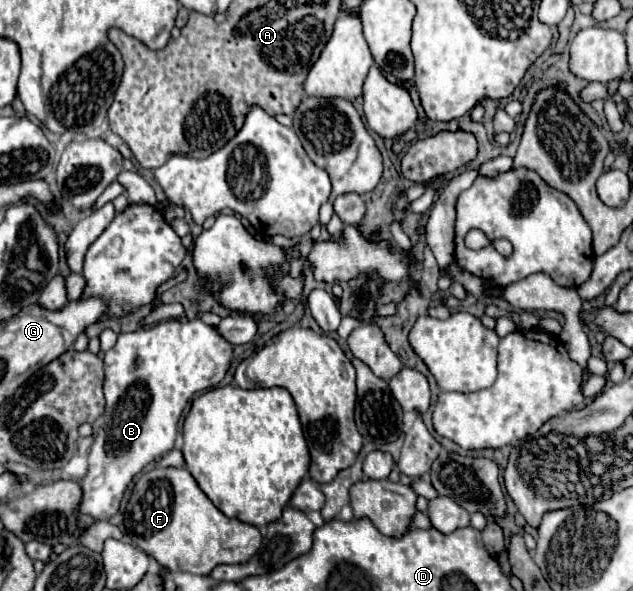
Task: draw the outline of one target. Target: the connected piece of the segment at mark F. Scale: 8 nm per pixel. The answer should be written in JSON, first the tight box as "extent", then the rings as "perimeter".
{"extent":[125,468,261,574],"perimeter":[[[153,468],[135,482],[125,508],[125,530],[131,536],[133,544],[147,556],[155,558],[161,568],[191,574],[211,574],[211,570],[219,564],[243,564],[261,546],[259,530],[251,524],[245,524],[237,518],[227,518],[223,512],[219,512],[213,502],[199,490],[197,482],[185,468]]]}

